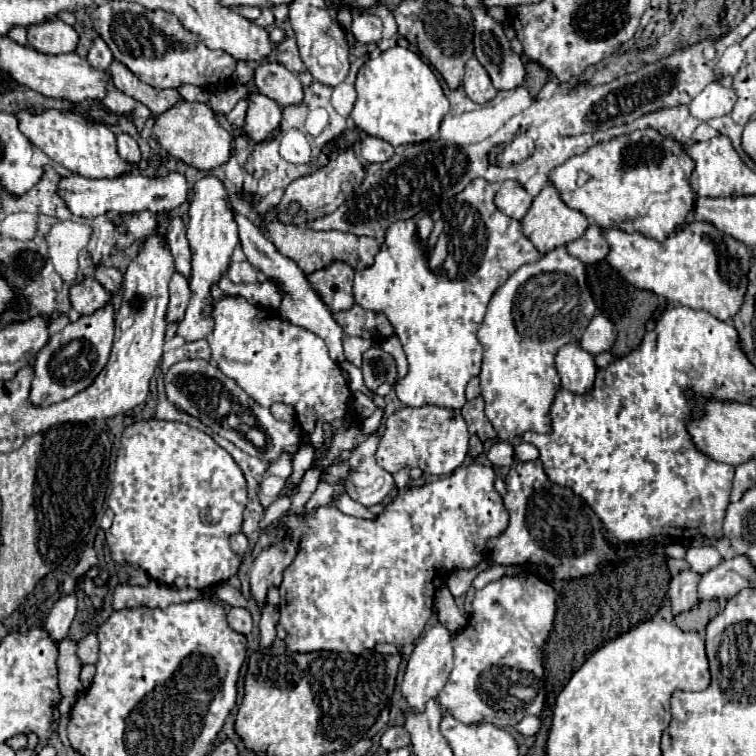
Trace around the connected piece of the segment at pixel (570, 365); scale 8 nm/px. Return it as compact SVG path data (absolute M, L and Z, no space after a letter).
M579 342L565 344L555 354L555 366L561 378L561 386L569 392L583 394L593 386L597 366L593 362L593 356L585 352Z

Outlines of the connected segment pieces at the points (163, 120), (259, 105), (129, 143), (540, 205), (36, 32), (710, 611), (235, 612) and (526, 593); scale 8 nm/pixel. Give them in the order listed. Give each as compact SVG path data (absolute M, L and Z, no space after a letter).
M181 102L175 108L167 110L165 114L155 118L155 138L157 142L177 160L185 162L197 170L213 170L223 166L229 156L233 154L233 140L235 136L227 132L217 120L213 110L207 104L199 102Z
M249 94L249 108L245 118L245 134L255 142L265 142L279 132L279 124L283 118L281 106L263 94Z
M117 136L117 148L119 148L119 156L127 162L139 162L141 160L141 152L137 142L131 136Z
M549 184L547 188L541 190L541 194L533 200L529 212L525 214L525 218L521 220L521 226L523 226L523 234L535 244L535 248L545 254L557 246L565 246L577 238L581 238L581 234L585 234L589 222L587 218L577 212L577 210L571 210L565 202L561 202L561 196L557 194L557 188L553 184Z
M53 20L53 22L41 22L35 26L27 28L27 38L29 44L43 54L65 54L65 52L75 52L79 44L79 34L75 32L73 26L65 24L63 20Z
M711 600L711 602L699 602L693 610L689 610L689 614L677 614L675 616L675 624L681 628L681 630L705 630L705 626L709 624L709 620L717 614L717 602Z
M231 608L229 614L227 614L227 618L229 618L229 626L231 626L235 632L239 632L239 634L243 634L243 636L251 634L251 630L253 630L253 620L251 620L251 614L249 614L247 608Z
M533 574L503 576L475 592L471 624L452 636L455 666L437 696L459 722L515 726L525 716L541 716L545 706L543 644L553 628L557 594Z

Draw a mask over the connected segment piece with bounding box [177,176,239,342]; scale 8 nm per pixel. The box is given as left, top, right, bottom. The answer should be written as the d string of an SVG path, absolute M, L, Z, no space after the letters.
M207 176L195 184L195 196L193 196L191 208L189 208L187 240L189 240L189 248L193 254L191 278L189 278L191 300L189 300L185 318L179 322L177 334L181 338L185 338L187 342L193 342L193 340L207 338L213 330L211 286L215 286L219 282L219 278L227 274L229 264L231 264L231 254L239 246L239 232L237 232L237 224L233 220L233 210L227 204L225 186L213 176Z

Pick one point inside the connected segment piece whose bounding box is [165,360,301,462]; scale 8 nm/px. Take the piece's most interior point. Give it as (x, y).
(197, 387)

